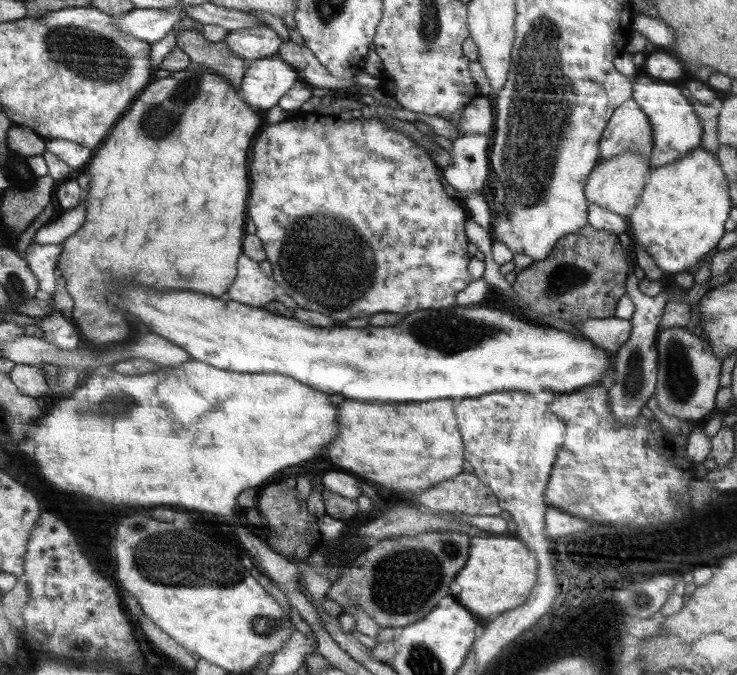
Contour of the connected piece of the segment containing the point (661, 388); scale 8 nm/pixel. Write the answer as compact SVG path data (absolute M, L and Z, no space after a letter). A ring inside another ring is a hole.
M686 327L661 328L658 334L659 374L656 390L656 400L666 414L680 420L690 420L694 423L704 423L716 412L716 393L720 387L721 362L718 355L712 353L709 342L696 336Z

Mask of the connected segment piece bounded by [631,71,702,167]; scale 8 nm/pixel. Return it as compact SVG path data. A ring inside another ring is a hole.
M640 71L634 77L635 88L632 99L648 115L651 120L652 130L652 149L653 154L649 159L652 167L664 166L674 162L682 156L691 153L691 150L700 148L702 144L702 125L696 116L694 107L684 97L682 91L673 82L660 82L650 78L650 75L642 74Z

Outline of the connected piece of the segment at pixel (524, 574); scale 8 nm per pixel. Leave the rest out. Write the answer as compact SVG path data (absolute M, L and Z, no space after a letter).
M510 533L488 536L473 536L471 538L472 554L468 556L467 565L460 570L455 578L460 585L460 594L456 596L471 613L475 616L488 618L492 614L506 613L520 604L526 602L530 590L535 588L539 576L540 566L538 559L534 558L534 553L528 551L525 542L522 542L515 535Z

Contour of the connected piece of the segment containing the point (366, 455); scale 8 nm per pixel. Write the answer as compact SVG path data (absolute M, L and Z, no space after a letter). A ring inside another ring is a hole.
M454 399L430 402L340 403L344 410L344 434L328 449L330 460L363 481L370 480L403 494L428 490L442 480L462 474L465 446L458 432Z

